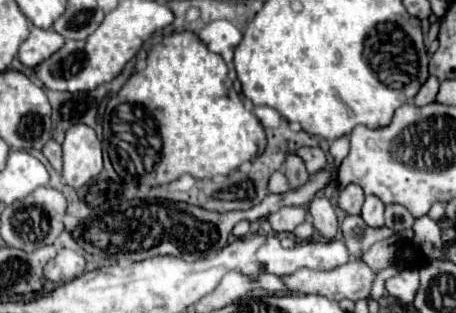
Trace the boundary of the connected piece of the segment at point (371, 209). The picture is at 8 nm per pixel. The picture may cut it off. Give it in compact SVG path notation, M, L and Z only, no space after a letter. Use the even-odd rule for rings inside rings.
M366 196L362 206L362 220L372 228L384 226L384 204L376 196Z

